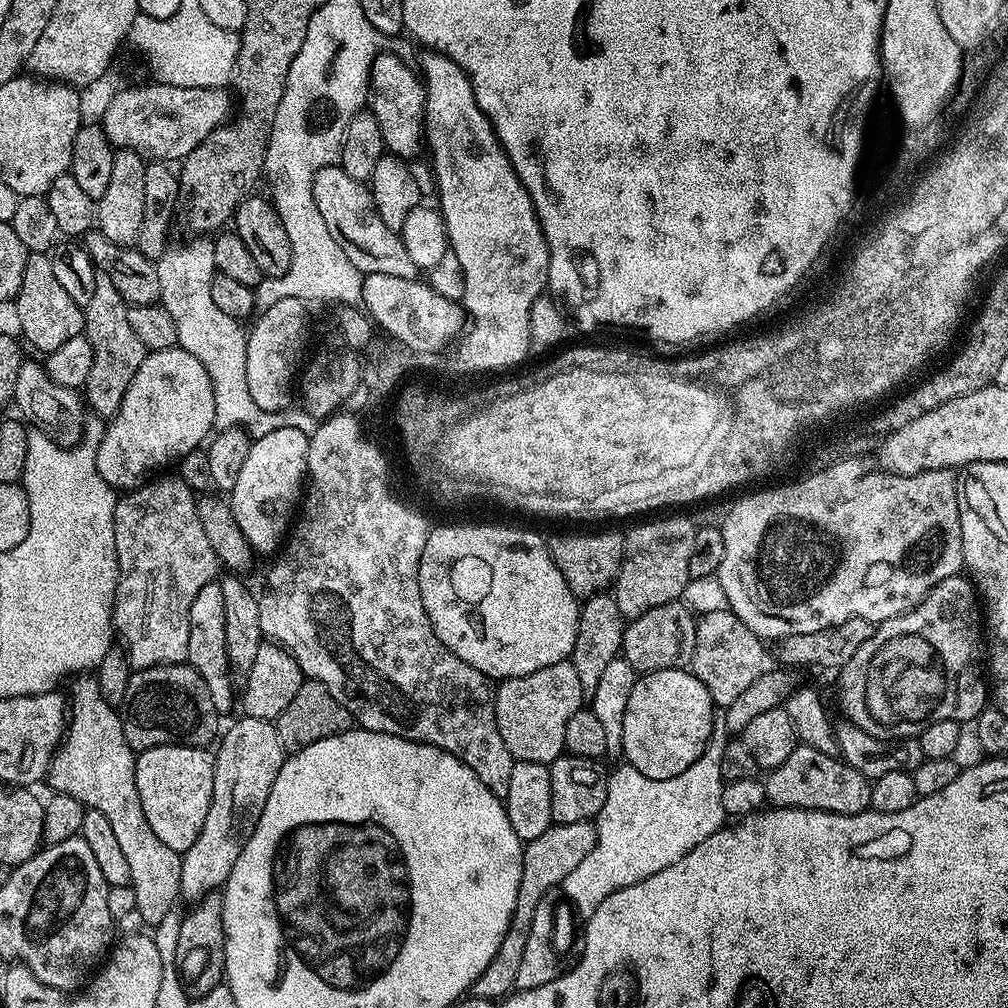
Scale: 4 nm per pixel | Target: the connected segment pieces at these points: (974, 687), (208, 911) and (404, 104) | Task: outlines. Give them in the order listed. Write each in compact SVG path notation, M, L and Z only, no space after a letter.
M957 574L935 584L916 607L910 608L889 620L879 621L875 625L872 636L866 638L866 642L862 642L862 646L858 646L858 650L854 650L854 654L846 661L844 667L839 669L840 689L837 690L836 696L840 699L841 710L844 711L843 719L847 723L866 730L866 734L870 734L874 738L897 742L903 741L905 738L919 737L920 731L934 722L942 722L943 720L975 721L978 713L986 707L990 700L989 685L986 683L984 676L983 678L980 677L980 636L982 640L982 628L981 625L980 628L976 625L976 616L978 620L978 596L974 591L974 585L971 579Z
M219 891L208 892L189 908L192 909L183 913L178 930L176 969L184 995L195 998L210 994L224 980L224 897Z
M377 55L368 75L366 97L385 149L405 162L412 162L422 152L424 138L424 86L421 77L413 69L412 72L396 56Z

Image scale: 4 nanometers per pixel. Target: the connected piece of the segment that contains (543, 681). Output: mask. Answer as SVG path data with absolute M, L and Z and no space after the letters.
M571 659L559 660L554 666L534 670L534 674L501 680L495 685L494 695L498 734L502 734L502 742L506 742L506 750L510 750L513 761L525 760L551 766L559 756L565 755L566 722L570 722L570 718L574 718L574 714L578 714L578 710L586 704L582 682L578 682L578 674L574 671Z

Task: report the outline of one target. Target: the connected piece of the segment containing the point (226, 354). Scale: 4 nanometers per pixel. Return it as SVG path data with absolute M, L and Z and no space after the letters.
M196 238L189 248L181 250L177 256L165 254L156 261L158 270L158 286L160 287L159 303L170 310L170 318L174 318L174 326L178 326L177 345L184 348L202 366L206 366L206 374L210 374L210 382L214 386L214 404L216 406L217 429L242 428L249 437L265 436L277 426L273 413L264 412L250 398L250 386L246 386L246 346L248 332L241 321L230 318L230 314L222 314L222 309L211 297L212 283L218 275L214 262L214 243L208 238Z

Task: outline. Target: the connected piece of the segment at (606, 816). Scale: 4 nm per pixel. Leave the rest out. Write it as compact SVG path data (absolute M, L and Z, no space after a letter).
M713 727L712 738L698 762L674 778L651 780L627 762L610 772L608 797L594 821L594 850L566 874L562 885L562 896L564 892L581 918L592 916L610 894L626 890L626 886L634 886L634 882L642 882L650 874L666 870L666 866L674 866L698 842L706 842L710 834L725 827L722 790L726 781L720 769L725 743L725 729Z

